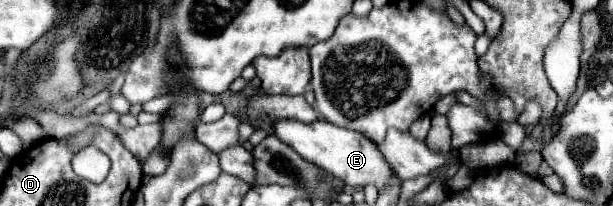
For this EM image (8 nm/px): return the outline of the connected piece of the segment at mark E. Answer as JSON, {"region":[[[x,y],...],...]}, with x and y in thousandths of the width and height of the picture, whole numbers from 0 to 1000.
{"region":[[[478,573],[449,583],[445,650],[462,699],[475,709],[488,757],[517,796],[533,845],[556,864],[569,903],[595,903],[595,893],[608,883],[615,913],[622,913],[622,893],[628,893],[628,874],[635,854],[641,854],[641,835],[635,835],[635,796],[628,796],[622,738],[615,738],[615,709],[605,680],[599,680],[586,641],[546,612],[533,583],[517,583],[507,602],[498,602],[498,592],[478,583]]]}

